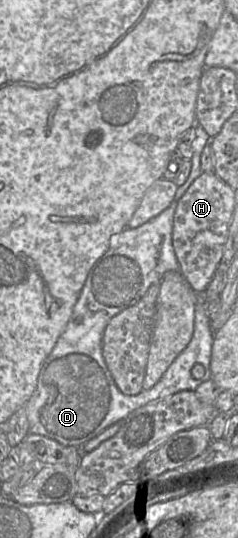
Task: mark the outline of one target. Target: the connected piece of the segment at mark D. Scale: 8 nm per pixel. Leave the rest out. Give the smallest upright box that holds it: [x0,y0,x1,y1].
[24,201,213,447]

